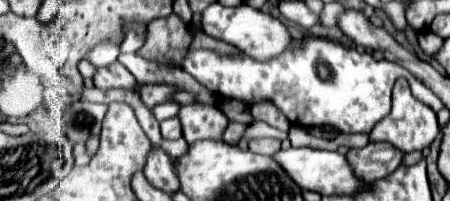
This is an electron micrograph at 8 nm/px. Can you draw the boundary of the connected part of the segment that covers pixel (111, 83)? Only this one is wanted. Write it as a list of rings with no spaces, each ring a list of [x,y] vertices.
[[[113,63],[109,67],[101,67],[95,71],[93,85],[99,89],[111,89],[111,87],[131,89],[135,85],[135,77],[121,63]]]

